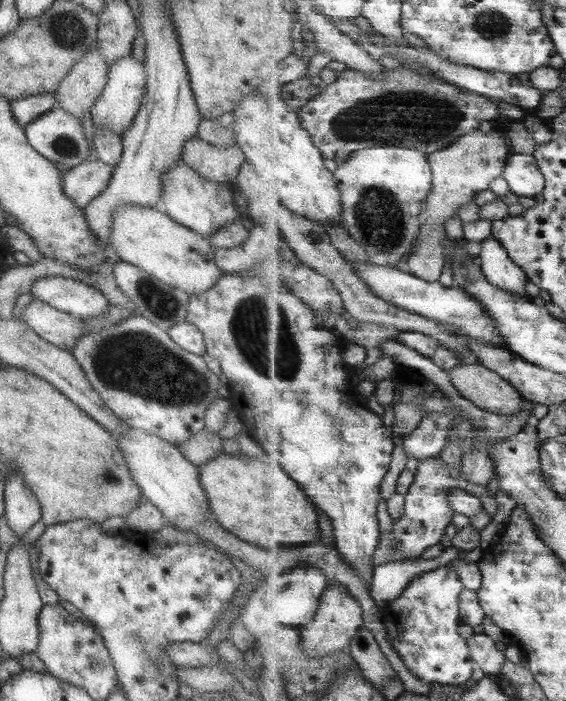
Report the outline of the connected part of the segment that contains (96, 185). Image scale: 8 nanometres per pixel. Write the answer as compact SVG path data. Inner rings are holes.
M98 159L69 168L63 175L63 194L83 210L107 186L112 168Z

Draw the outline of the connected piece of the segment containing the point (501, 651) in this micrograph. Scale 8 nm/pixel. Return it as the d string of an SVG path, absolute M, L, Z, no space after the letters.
M479 630L467 641L477 666L483 672L493 676L503 673L503 665L510 657L504 646Z

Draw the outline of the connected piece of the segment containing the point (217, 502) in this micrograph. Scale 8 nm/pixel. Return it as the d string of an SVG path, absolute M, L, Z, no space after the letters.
M223 452L198 468L209 508L227 532L264 549L317 543L321 528L315 506L279 463L269 466L250 456Z

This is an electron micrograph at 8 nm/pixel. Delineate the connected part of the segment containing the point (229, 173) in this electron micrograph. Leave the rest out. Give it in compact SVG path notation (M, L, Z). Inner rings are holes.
M193 136L181 146L180 160L193 172L219 184L231 185L245 156L237 145L215 147Z

